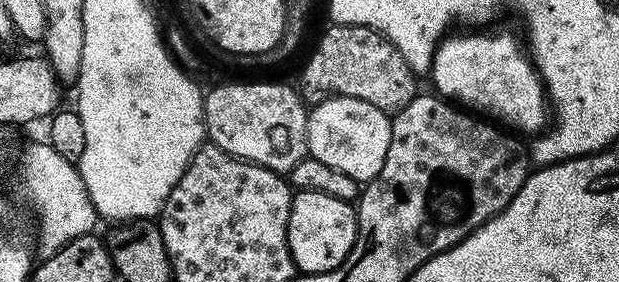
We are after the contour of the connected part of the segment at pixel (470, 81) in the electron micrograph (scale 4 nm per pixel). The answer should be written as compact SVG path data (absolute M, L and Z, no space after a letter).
M504 29L498 30L497 33L484 33L488 31L468 32L472 33L460 33L457 35L457 37L452 37L453 35L445 36L443 40L441 40L440 44L436 46L436 54L432 56L432 72L430 74L430 80L432 80L434 84L436 84L435 92L445 99L451 99L453 102L459 103L461 106L463 106L465 110L471 111L473 114L483 115L485 118L488 119L495 119L497 122L499 122L501 126L507 127L509 130L515 131L517 134L539 134L541 130L543 130L545 126L549 124L550 102L544 92L544 82L540 80L540 75L539 73L537 73L536 67L532 63L531 56L529 56L529 54L526 52L525 46L522 44L521 38L519 41L519 39L516 38L514 34L507 33L507 31Z

